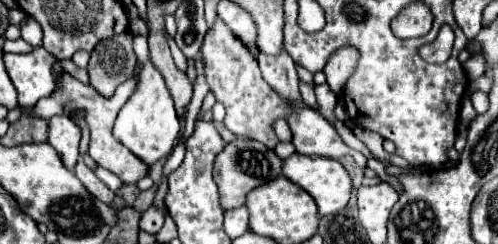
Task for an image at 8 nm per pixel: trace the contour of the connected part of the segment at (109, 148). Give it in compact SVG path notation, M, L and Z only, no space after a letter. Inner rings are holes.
M64 73L60 87L50 97L40 99L36 103L36 107L32 107L30 115L32 117L40 117L40 119L50 119L54 115L72 115L74 111L82 111L84 113L84 119L86 119L86 123L90 127L90 149L88 149L90 157L98 165L102 165L104 169L116 173L124 183L136 183L138 179L142 179L144 175L148 175L148 167L144 167L144 163L140 163L140 159L136 159L136 155L132 155L132 151L128 151L112 135L112 127L114 127L116 115L122 109L122 105L128 101L128 97L132 95L134 87L136 87L136 77L134 79L128 79L126 83L122 83L112 97L102 97L90 85L84 85L78 79L74 79L72 75Z

